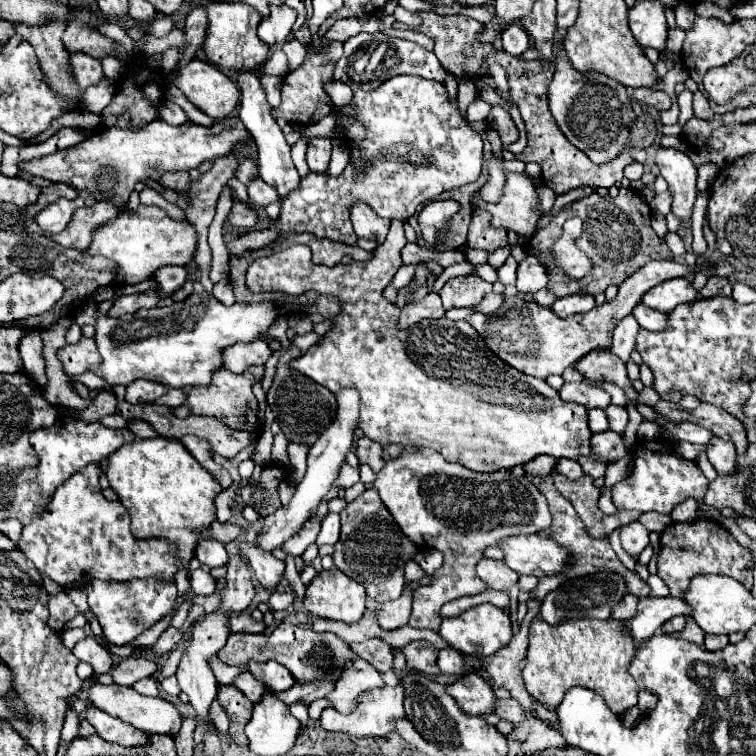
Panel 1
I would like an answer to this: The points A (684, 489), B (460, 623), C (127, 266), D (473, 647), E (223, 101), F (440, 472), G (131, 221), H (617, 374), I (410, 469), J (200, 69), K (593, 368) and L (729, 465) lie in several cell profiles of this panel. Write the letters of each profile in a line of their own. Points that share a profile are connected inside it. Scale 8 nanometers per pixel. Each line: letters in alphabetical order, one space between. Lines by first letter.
A
B D
C G
E J
F I
H K
L

